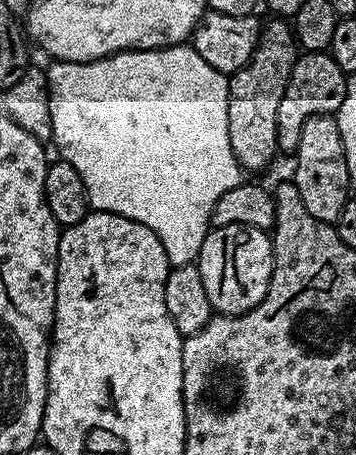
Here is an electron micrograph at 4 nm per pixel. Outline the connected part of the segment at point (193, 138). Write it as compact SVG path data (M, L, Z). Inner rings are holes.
M184 43L184 44L171 44L171 45L169 45L169 47L168 47L168 48L152 48L152 49L151 49L151 50L134 50L134 51L131 51L131 52L117 52L117 53L116 53L116 54L115 54L115 55L113 55L113 56L104 56L104 58L102 58L102 59L101 59L101 60L88 60L88 61L87 61L87 62L67 62L67 61L66 61L66 60L59 60L59 61L56 61L56 62L53 62L53 63L50 63L50 65L51 65L51 66L50 66L50 68L47 68L47 75L48 75L48 78L49 78L49 105L50 105L50 106L51 106L51 126L52 126L52 127L53 127L53 139L52 139L52 143L53 143L53 144L54 144L54 145L56 145L56 144L57 144L57 148L58 148L58 150L59 150L59 151L61 151L61 152L58 152L58 153L59 153L59 156L60 156L60 159L62 159L62 160L65 160L65 161L67 161L67 162L68 162L68 164L70 164L70 165L71 165L71 166L75 166L75 170L76 170L76 172L77 172L77 173L78 173L78 174L79 174L79 178L83 178L83 186L84 186L84 187L85 187L85 196L86 196L86 197L87 197L87 199L88 199L88 200L89 200L89 206L90 206L90 209L93 209L93 210L96 210L96 211L99 211L99 212L110 212L110 213L111 213L111 214L119 214L119 215L120 215L120 216L122 216L122 217L123 217L123 218L131 218L131 219L132 219L132 220L134 220L134 221L135 221L135 222L139 222L139 223L140 223L140 224L142 224L142 225L143 225L143 226L147 226L147 230L155 230L155 234L156 234L156 235L157 235L157 237L158 237L158 238L159 238L159 242L163 242L163 250L167 250L167 258L168 258L168 259L169 259L169 262L170 262L170 265L173 265L173 266L176 266L176 265L178 265L178 264L192 264L192 263L194 263L194 261L196 261L196 259L197 259L197 253L198 253L198 252L200 252L200 250L201 250L201 247L202 247L202 246L203 246L203 242L204 242L204 241L205 241L205 235L206 235L206 234L207 234L207 233L208 233L208 232L209 232L209 230L210 230L210 227L211 227L211 225L210 225L210 222L209 222L209 218L210 218L210 216L211 216L211 214L212 214L212 213L213 213L213 207L214 207L214 206L215 206L215 202L216 202L216 201L217 201L217 200L218 200L218 199L219 199L219 198L223 198L223 194L227 194L227 190L231 190L231 189L232 189L232 188L234 188L234 187L235 187L235 186L239 186L239 185L240 185L240 184L241 184L241 183L242 183L242 182L243 182L243 176L241 176L241 175L243 175L243 169L242 169L242 166L241 166L241 163L239 163L239 161L237 161L237 159L236 159L236 158L235 158L235 154L234 154L234 153L233 153L233 151L232 151L232 150L231 150L231 138L230 138L230 137L229 137L229 135L228 135L228 134L227 134L227 102L228 102L228 101L229 101L229 76L228 76L228 75L226 75L226 73L223 73L223 72L220 72L220 71L219 71L219 70L215 70L215 66L211 66L211 65L210 65L210 64L208 64L208 63L207 63L207 62L203 62L203 58L199 58L199 54L198 54L198 53L197 53L197 51L196 51L196 50L194 50L194 49L193 49L193 47L191 47L191 46L190 46L190 45L189 45L189 44L188 44L188 43Z

